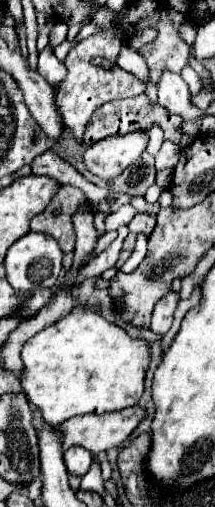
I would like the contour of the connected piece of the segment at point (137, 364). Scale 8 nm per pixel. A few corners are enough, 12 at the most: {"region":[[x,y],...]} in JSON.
{"region":[[77,308],[27,340],[23,392],[57,426],[135,406],[151,344]]}

